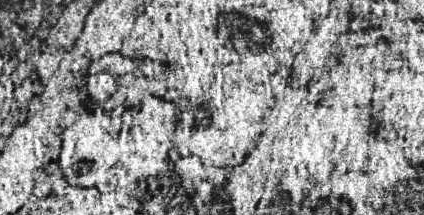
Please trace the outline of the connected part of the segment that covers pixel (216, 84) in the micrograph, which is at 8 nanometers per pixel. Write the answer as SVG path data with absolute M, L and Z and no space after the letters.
M227 64L219 68L211 88L203 96L189 100L189 104L181 110L179 124L173 134L173 148L181 156L199 156L203 164L239 164L239 160L247 154L249 144L257 132L257 122L267 110L267 96L273 96L271 88L267 84L251 84L237 66Z

